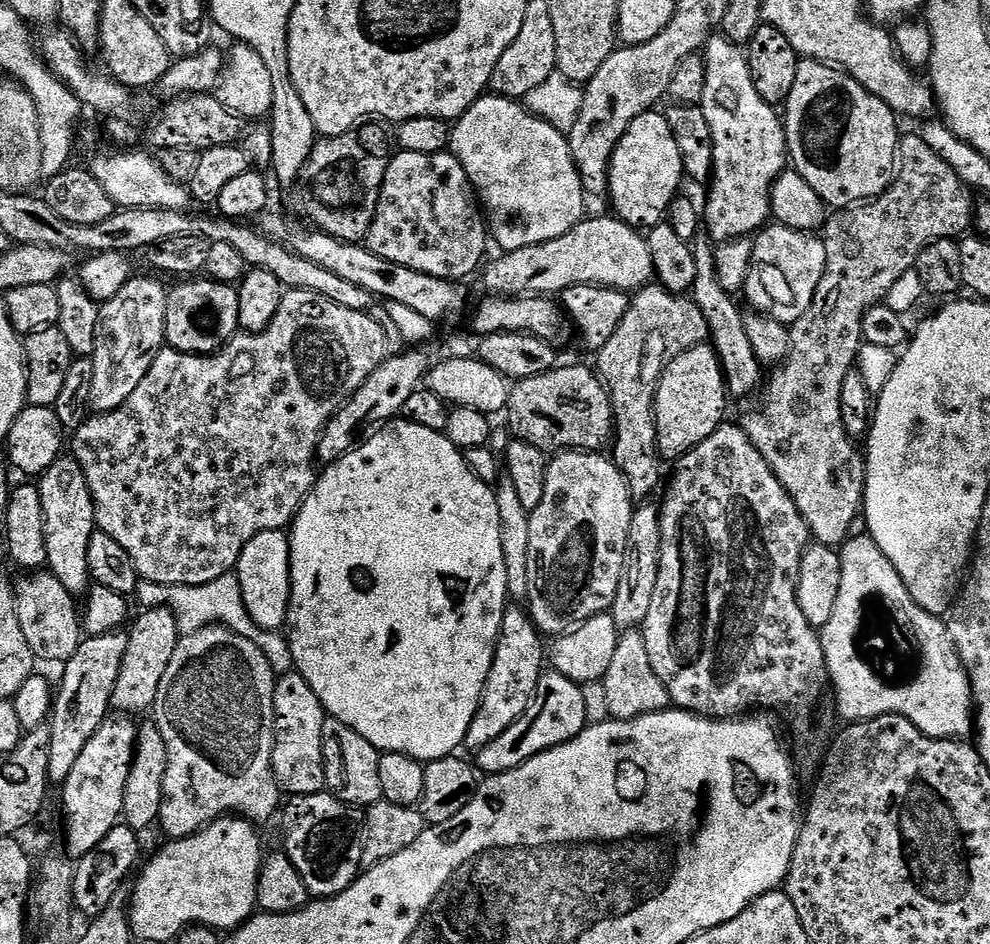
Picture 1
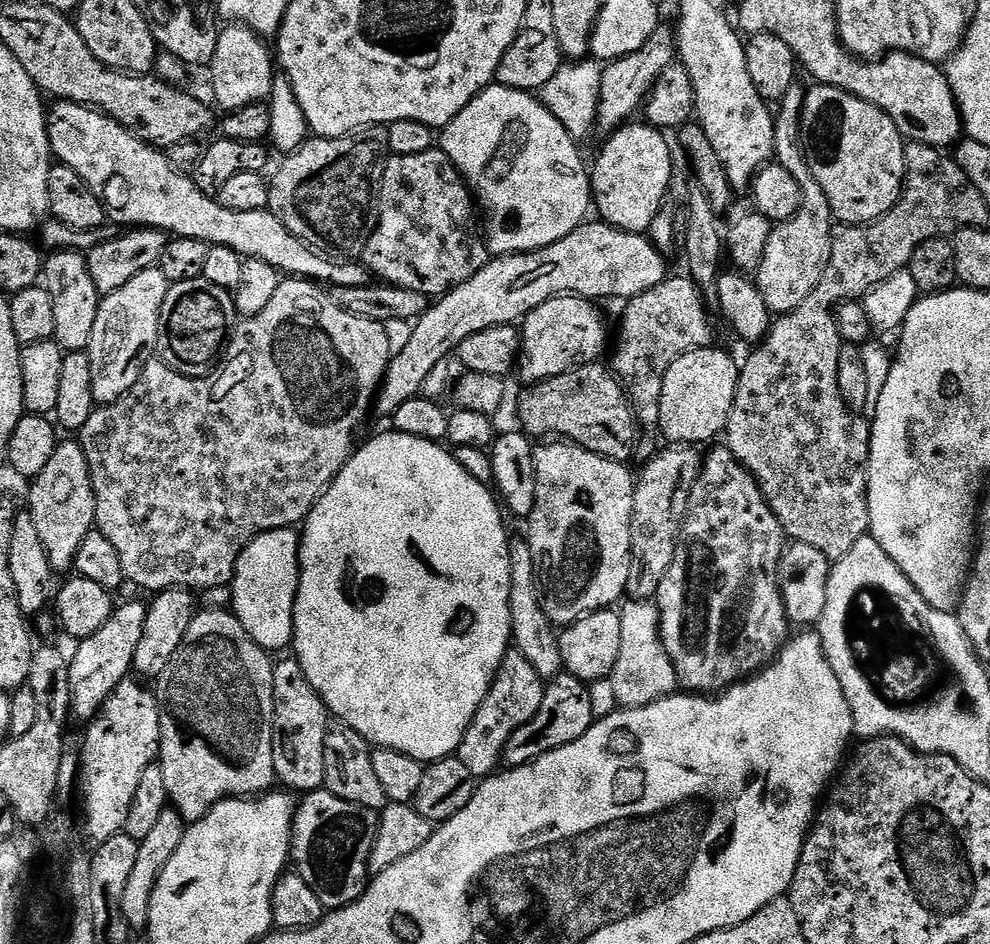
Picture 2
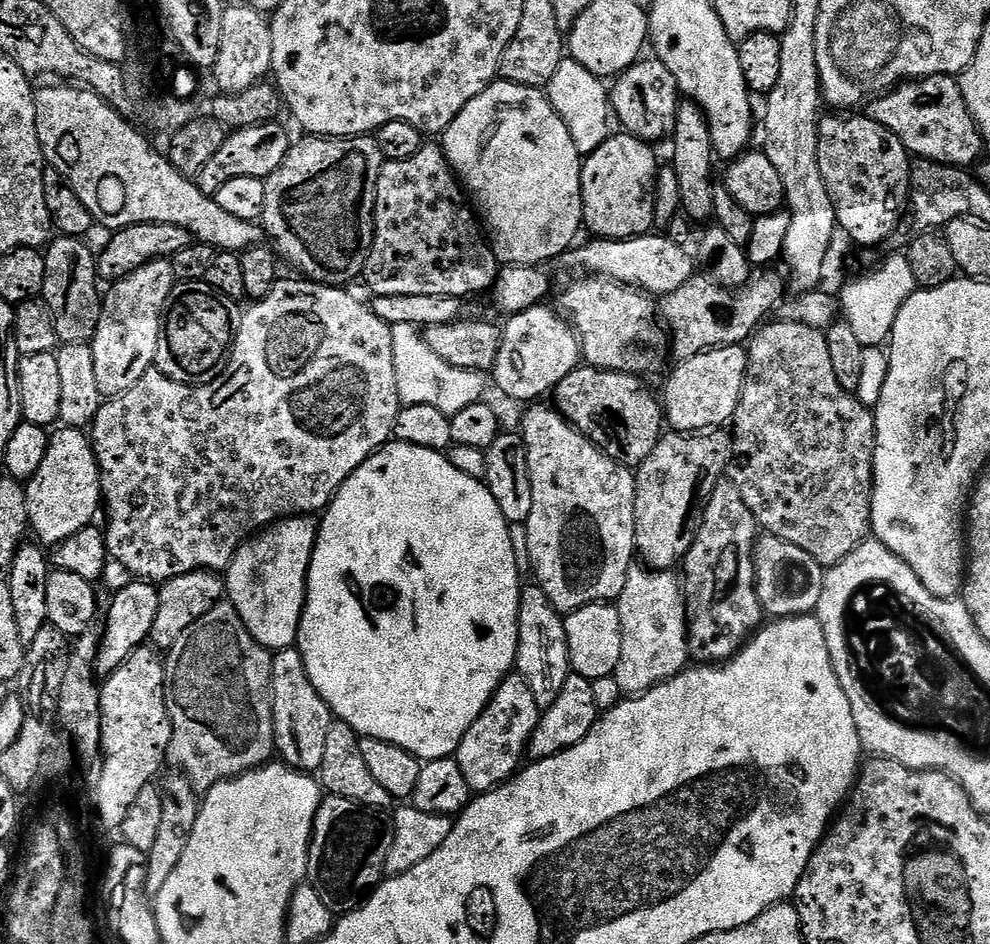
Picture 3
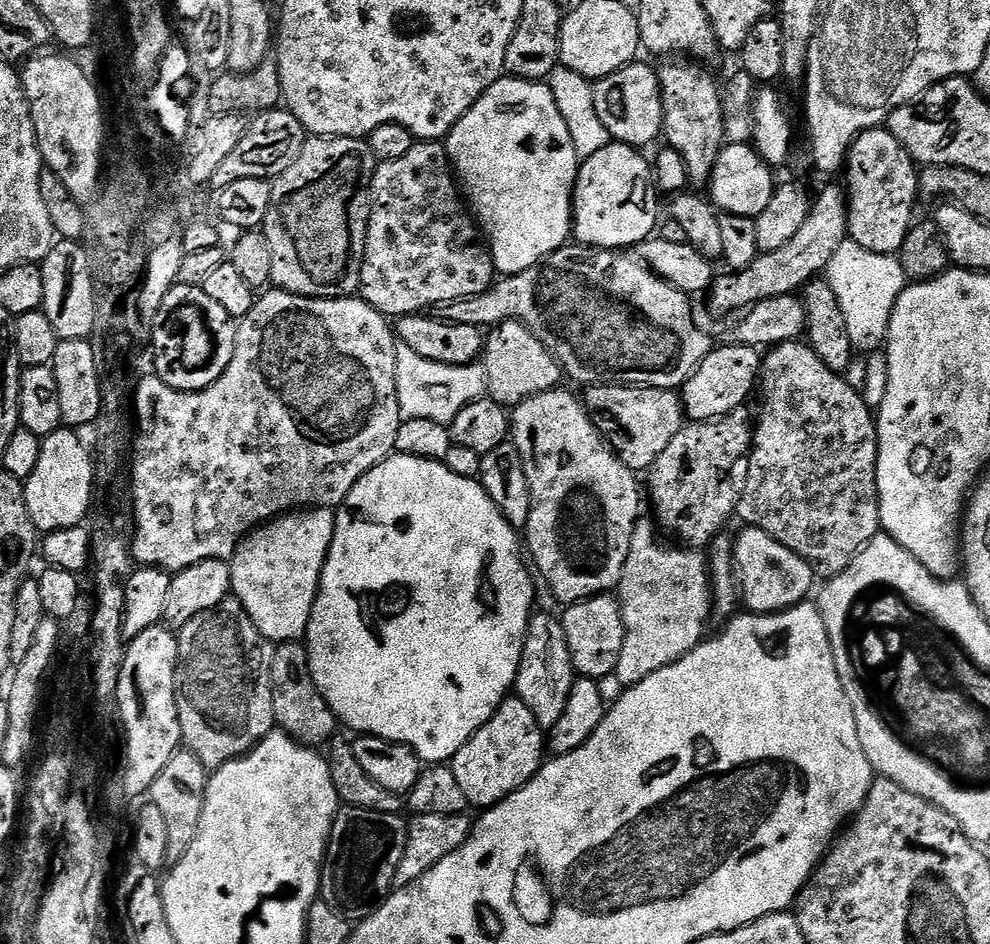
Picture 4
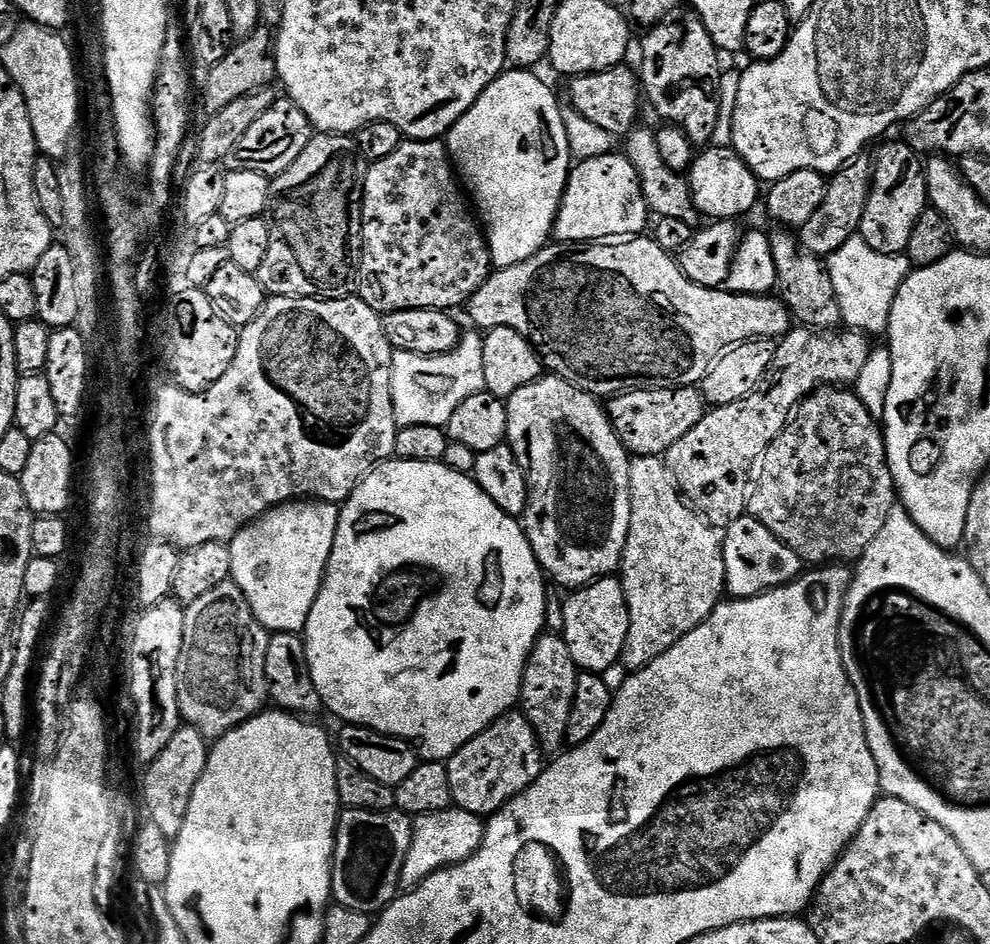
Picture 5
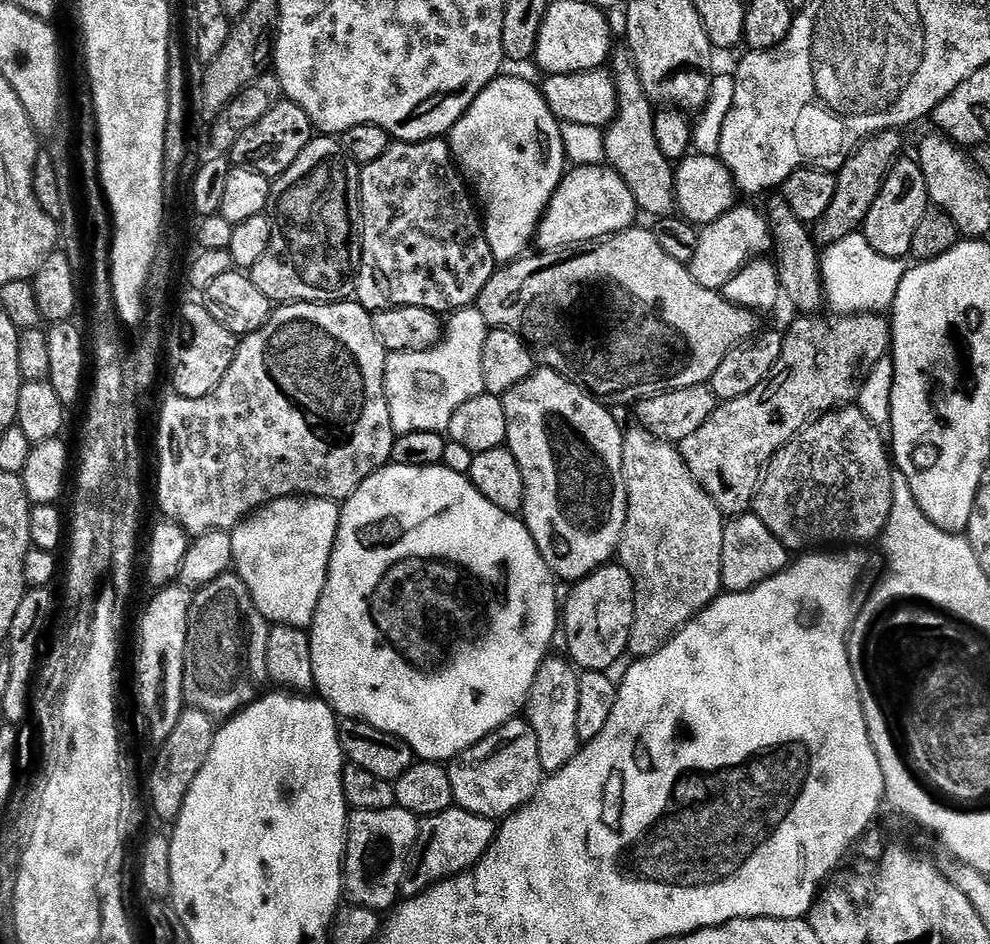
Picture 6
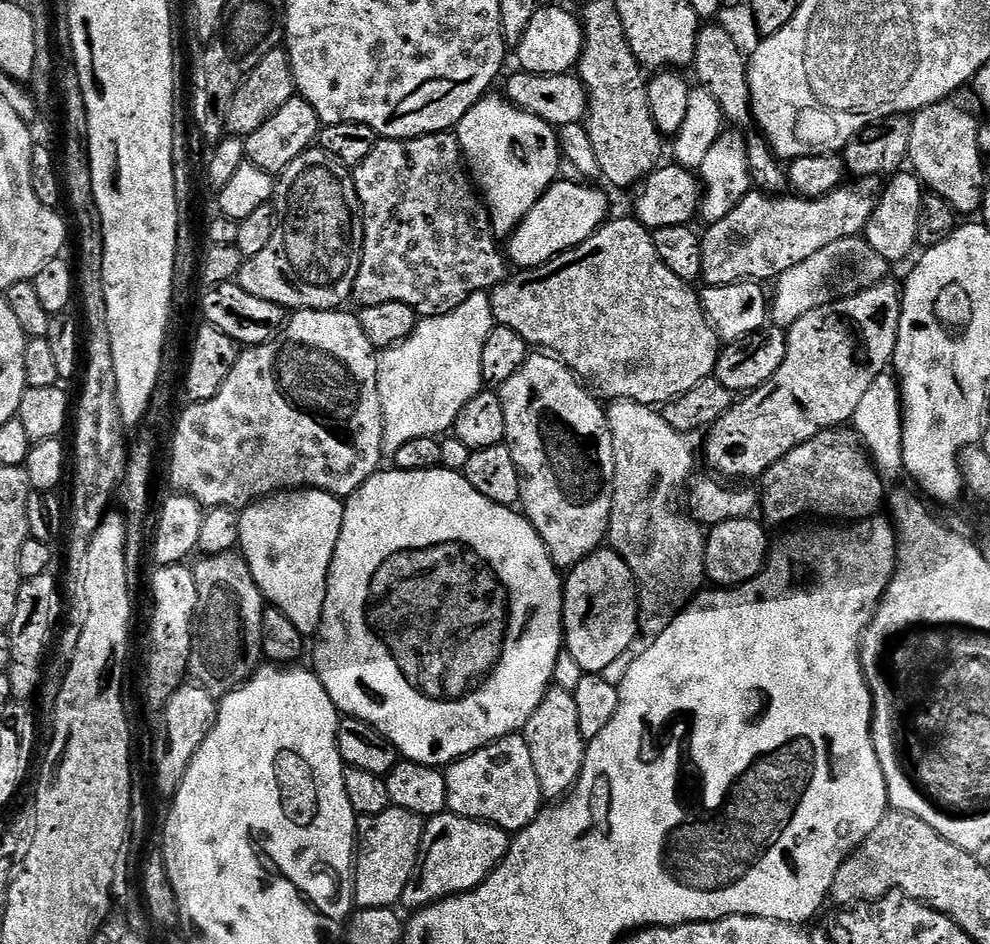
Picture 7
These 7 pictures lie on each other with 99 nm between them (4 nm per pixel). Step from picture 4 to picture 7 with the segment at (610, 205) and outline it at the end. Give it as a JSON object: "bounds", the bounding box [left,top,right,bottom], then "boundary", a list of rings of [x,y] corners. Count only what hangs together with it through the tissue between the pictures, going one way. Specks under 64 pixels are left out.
{"bounds":[506,178,609,269],"boundary":[[[560,178],[544,191],[530,214],[526,214],[515,232],[507,237],[506,256],[517,264],[517,269],[537,268],[550,262],[560,253],[586,242],[586,238],[593,236],[609,219],[607,198],[590,184],[575,184]]]}

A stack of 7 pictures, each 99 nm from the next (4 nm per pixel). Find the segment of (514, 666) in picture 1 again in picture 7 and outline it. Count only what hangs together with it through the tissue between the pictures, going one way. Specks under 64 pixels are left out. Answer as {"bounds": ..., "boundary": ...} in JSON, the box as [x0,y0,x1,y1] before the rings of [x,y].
{"bounds":[443,734,545,834],"boundary":[[[523,734],[503,736],[443,769],[447,811],[462,818],[481,820],[509,834],[521,832],[541,812],[545,803],[530,759],[530,746]]]}

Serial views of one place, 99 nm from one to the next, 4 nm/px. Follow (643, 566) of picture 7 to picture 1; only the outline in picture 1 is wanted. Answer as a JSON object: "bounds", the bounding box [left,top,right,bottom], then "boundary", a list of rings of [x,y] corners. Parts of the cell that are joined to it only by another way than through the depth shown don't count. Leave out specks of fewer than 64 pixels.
{"bounds":[602,630,672,720],"boundary":[[[628,630],[623,633],[614,650],[614,659],[610,661],[610,670],[606,670],[602,681],[604,687],[604,704],[608,707],[607,715],[613,720],[633,720],[646,714],[669,711],[672,699],[658,674],[654,672],[654,666],[650,666],[650,653],[646,651],[644,633],[640,630]]]}

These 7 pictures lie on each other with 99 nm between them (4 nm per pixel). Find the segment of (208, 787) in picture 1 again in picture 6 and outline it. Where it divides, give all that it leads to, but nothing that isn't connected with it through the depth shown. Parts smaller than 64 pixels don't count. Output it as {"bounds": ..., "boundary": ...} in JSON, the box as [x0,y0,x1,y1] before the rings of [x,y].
{"bounds":[184,574,269,718],"boundary":[[[225,574],[214,578],[212,582],[199,589],[192,597],[192,609],[188,619],[188,641],[184,651],[184,699],[191,707],[199,712],[206,713],[213,718],[231,718],[242,708],[247,708],[253,700],[257,699],[265,691],[264,684],[269,683],[266,670],[266,638],[268,637],[269,623],[265,620],[258,606],[254,606],[254,598],[250,598],[250,590],[242,582],[242,578],[235,574]]]}

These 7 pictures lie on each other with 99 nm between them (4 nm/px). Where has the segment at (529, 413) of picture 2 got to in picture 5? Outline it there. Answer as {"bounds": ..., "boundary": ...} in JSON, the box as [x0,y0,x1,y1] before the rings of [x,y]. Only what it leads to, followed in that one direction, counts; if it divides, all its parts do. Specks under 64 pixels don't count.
{"bounds":[607,387,706,457],"boundary":[[[699,387],[691,388],[634,388],[630,392],[619,393],[607,401],[608,420],[614,426],[618,438],[633,457],[659,456],[663,457],[685,434],[690,434],[698,422],[702,422],[706,411],[706,401]]]}

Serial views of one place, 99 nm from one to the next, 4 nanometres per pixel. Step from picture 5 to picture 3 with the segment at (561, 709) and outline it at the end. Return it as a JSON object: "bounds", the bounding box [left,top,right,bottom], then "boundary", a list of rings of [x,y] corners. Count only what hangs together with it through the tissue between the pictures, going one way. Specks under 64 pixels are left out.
{"bounds":[515,582,572,710],"boundary":[[[535,582],[525,583],[520,589],[520,605],[518,606],[518,650],[516,651],[515,671],[526,678],[526,686],[534,693],[541,710],[554,706],[558,702],[558,694],[562,694],[562,686],[566,686],[566,678],[572,672],[570,654],[566,646],[566,630],[564,616],[546,598],[546,590],[542,590]]]}

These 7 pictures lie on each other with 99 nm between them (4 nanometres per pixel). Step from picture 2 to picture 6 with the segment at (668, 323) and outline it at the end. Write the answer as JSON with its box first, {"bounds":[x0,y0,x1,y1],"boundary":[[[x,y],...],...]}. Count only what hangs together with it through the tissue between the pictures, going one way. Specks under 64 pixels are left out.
{"bounds":[814,130,901,246],"boundary":[[[896,130],[874,132],[863,137],[852,149],[852,155],[835,173],[837,189],[834,190],[833,201],[824,216],[814,224],[817,245],[827,246],[846,238],[851,232],[861,231],[866,214],[870,214],[870,206],[874,206],[874,198],[878,198],[888,171],[901,155],[900,136],[901,133]]]}

